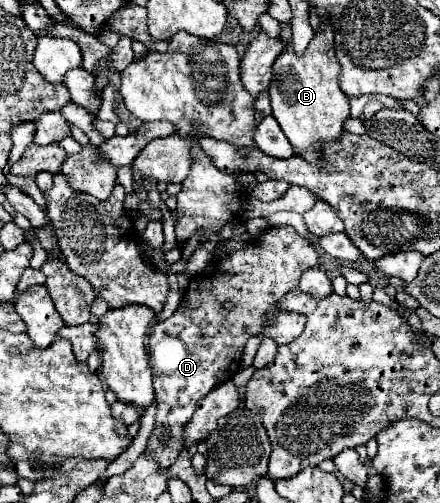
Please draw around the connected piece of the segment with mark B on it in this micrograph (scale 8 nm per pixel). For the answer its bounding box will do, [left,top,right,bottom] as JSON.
[270,22,350,164]

